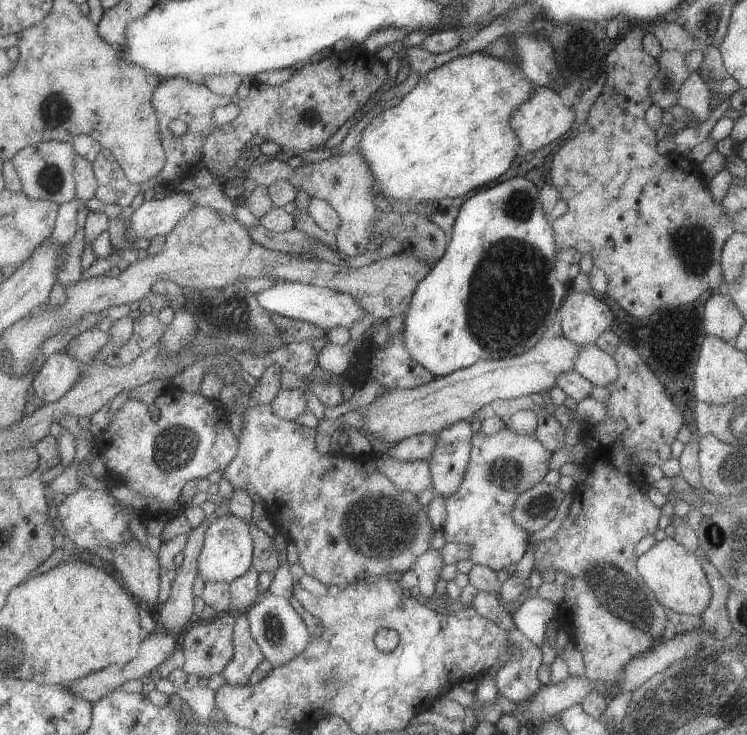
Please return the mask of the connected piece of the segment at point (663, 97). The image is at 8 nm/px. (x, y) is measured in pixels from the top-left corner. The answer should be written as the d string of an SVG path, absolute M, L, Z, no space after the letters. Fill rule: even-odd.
M661 50L654 59L658 67L649 81L648 93L653 105L667 111L678 104L678 90L690 72L685 65L685 53Z

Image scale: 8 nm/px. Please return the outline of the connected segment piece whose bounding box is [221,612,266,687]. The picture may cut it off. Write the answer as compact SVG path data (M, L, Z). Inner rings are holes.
M240 612L236 615L238 621L234 630L234 657L221 675L225 684L244 687L251 683L257 666L266 659L266 656L253 636L248 612Z

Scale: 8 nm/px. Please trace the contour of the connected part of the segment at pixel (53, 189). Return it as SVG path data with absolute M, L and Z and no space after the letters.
M45 141L25 147L12 160L22 178L24 193L29 198L62 205L78 196L76 187L76 146L73 141Z

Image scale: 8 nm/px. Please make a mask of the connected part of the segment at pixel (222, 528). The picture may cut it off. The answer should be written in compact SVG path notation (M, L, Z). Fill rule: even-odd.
M226 513L210 524L206 532L203 550L198 558L198 572L205 582L215 581L231 584L246 575L254 564L254 546L252 527L237 516Z

